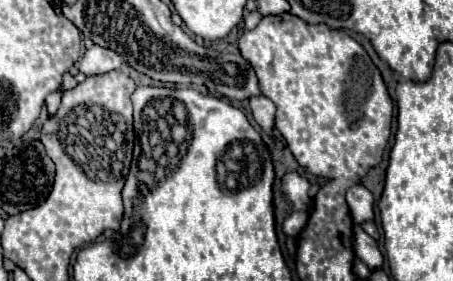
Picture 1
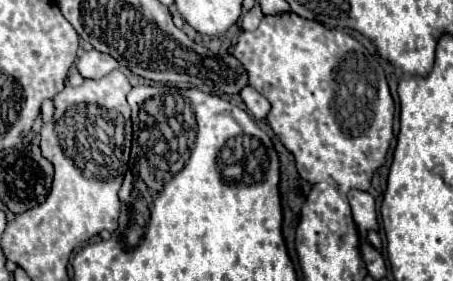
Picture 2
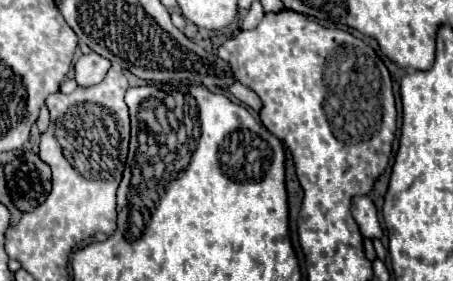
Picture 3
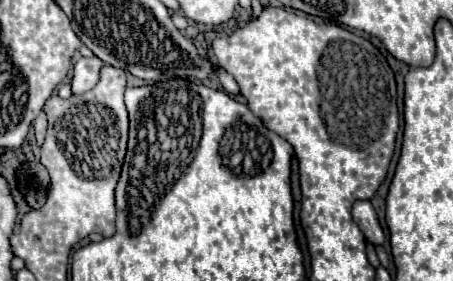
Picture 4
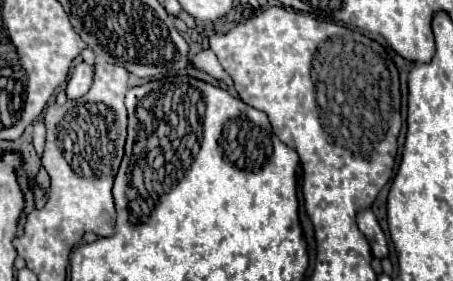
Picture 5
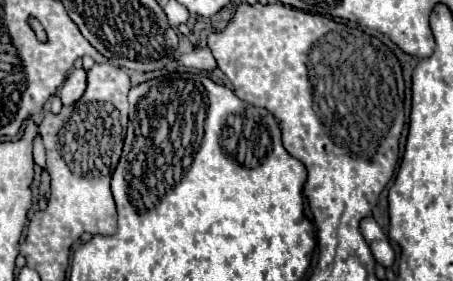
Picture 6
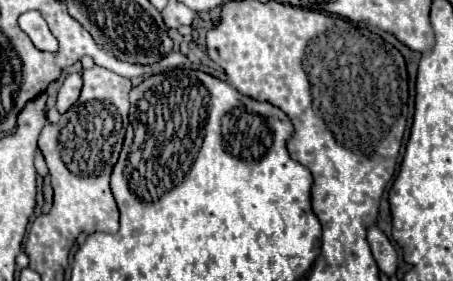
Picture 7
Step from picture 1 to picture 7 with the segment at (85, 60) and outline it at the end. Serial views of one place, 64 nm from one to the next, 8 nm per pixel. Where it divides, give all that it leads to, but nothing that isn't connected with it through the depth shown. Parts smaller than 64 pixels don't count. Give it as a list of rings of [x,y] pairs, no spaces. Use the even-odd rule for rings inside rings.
[[[68,74],[60,92],[58,92],[58,110],[66,112],[82,92],[82,74]]]

